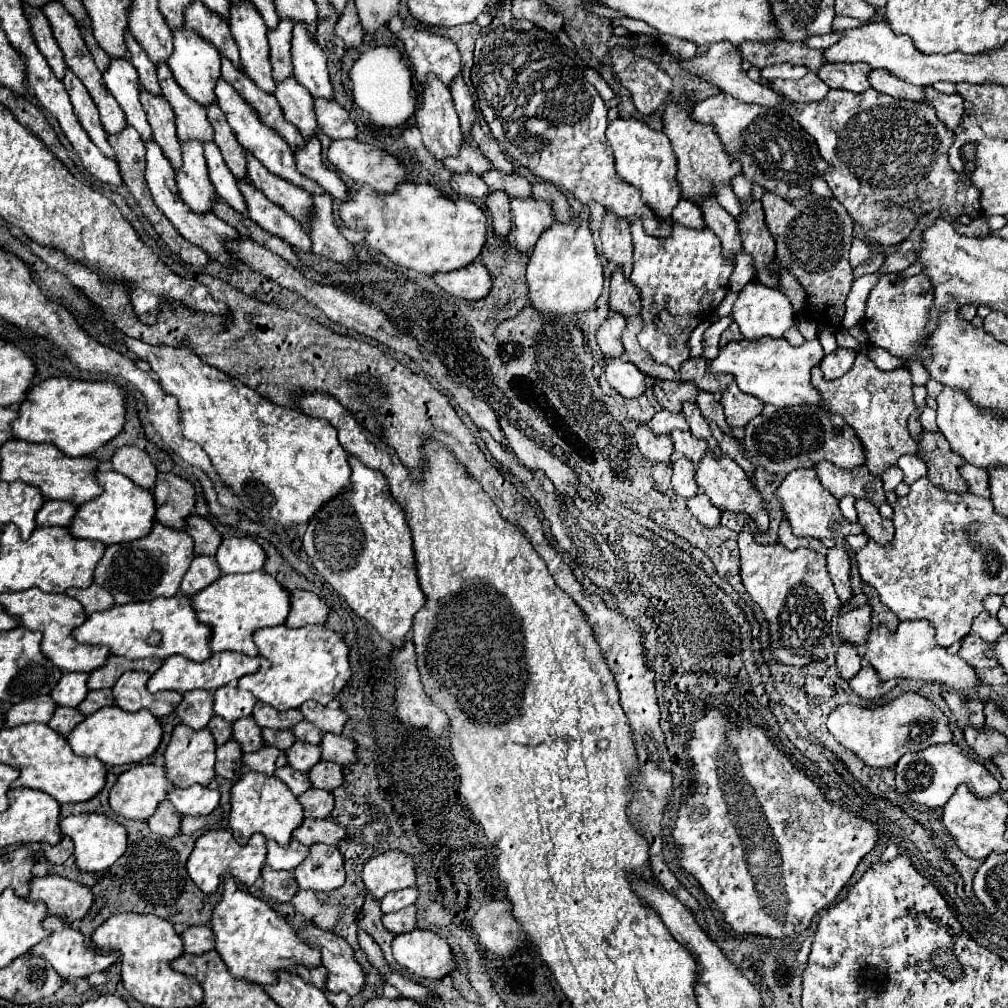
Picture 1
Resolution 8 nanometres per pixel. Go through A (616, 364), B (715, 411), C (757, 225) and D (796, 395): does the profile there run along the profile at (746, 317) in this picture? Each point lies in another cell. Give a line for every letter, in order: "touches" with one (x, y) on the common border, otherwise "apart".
A: apart
B: apart
C: touches (767, 285)
D: touches (764, 335)

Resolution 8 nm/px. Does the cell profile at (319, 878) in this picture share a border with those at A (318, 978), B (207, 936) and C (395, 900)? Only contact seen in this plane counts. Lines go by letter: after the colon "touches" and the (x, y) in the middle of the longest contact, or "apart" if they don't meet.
A: apart
B: apart
C: apart

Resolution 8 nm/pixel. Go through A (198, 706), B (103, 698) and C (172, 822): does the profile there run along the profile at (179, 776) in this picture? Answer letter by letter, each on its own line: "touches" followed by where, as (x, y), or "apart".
A: touches (192, 727)
B: apart
C: apart

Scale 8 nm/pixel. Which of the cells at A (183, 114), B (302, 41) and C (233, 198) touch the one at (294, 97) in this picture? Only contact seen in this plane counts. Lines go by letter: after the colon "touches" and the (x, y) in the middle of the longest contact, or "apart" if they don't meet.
A: apart
B: touches (303, 87)
C: apart

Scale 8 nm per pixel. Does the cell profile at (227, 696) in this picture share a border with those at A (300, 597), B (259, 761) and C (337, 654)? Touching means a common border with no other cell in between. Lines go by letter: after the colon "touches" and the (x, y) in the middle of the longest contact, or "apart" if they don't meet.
A: apart
B: apart
C: touches (247, 691)

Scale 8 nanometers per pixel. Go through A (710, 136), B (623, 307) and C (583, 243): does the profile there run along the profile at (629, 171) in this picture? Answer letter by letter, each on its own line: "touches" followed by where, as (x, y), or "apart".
A: touches (676, 161)
B: apart
C: apart

